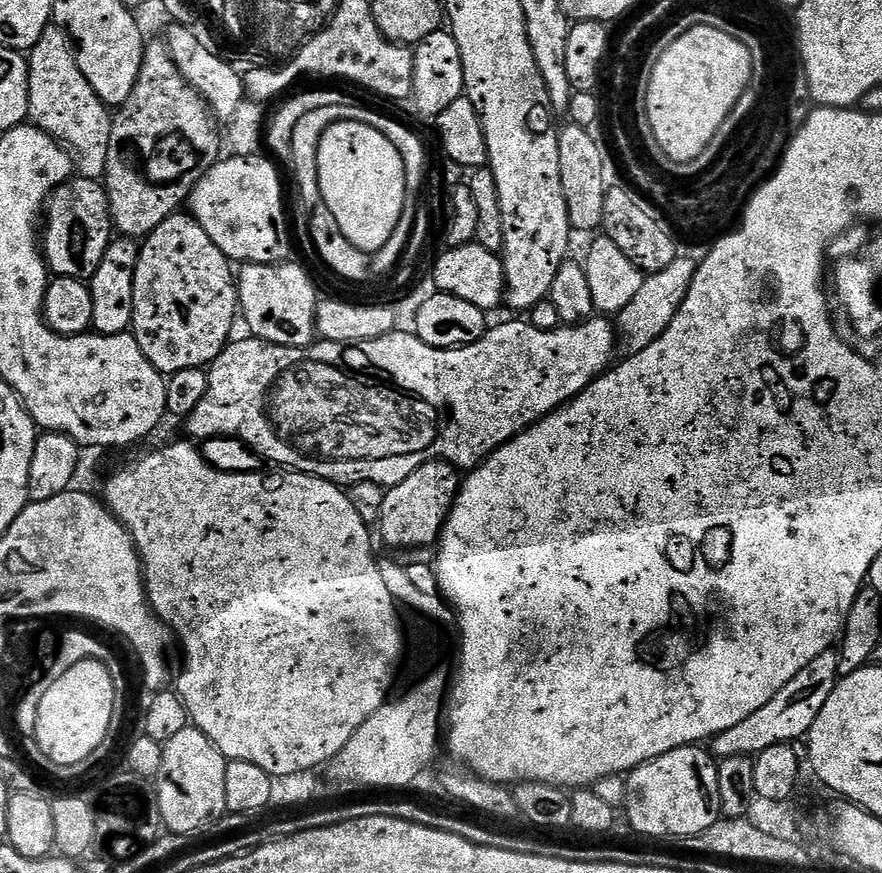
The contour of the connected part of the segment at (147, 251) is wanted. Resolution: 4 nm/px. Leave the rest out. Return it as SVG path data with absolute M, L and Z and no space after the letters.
M193 215L166 218L162 226L143 237L134 274L134 318L130 331L138 346L142 346L142 354L161 374L170 377L178 370L207 369L229 344L235 320L238 320L238 280L233 265Z

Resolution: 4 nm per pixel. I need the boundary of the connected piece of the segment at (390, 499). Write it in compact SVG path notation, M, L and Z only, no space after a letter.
M431 460L418 466L414 474L385 491L378 525L381 538L392 548L404 548L407 544L412 548L435 545L439 541L440 531L448 521L461 483L462 476L456 465L446 460Z

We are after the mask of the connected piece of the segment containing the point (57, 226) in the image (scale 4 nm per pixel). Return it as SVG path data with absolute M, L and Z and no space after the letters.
M73 178L58 186L52 193L42 220L42 251L45 261L56 276L69 276L75 280L91 281L94 270L102 262L102 254L111 246L114 239L112 211L108 205L108 191L96 178Z

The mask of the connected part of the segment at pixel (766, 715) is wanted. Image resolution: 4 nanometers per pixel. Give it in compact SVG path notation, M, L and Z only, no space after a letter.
M829 650L818 654L806 670L794 674L762 710L754 710L750 718L738 722L738 726L730 726L730 730L722 730L722 734L713 736L710 741L710 751L713 757L725 760L735 756L751 756L755 758L760 752L767 750L770 746L778 746L779 743L792 744L796 740L803 741L808 731L814 726L814 718L822 714L822 706L826 706L826 698L834 694L836 681L840 674L839 651Z

